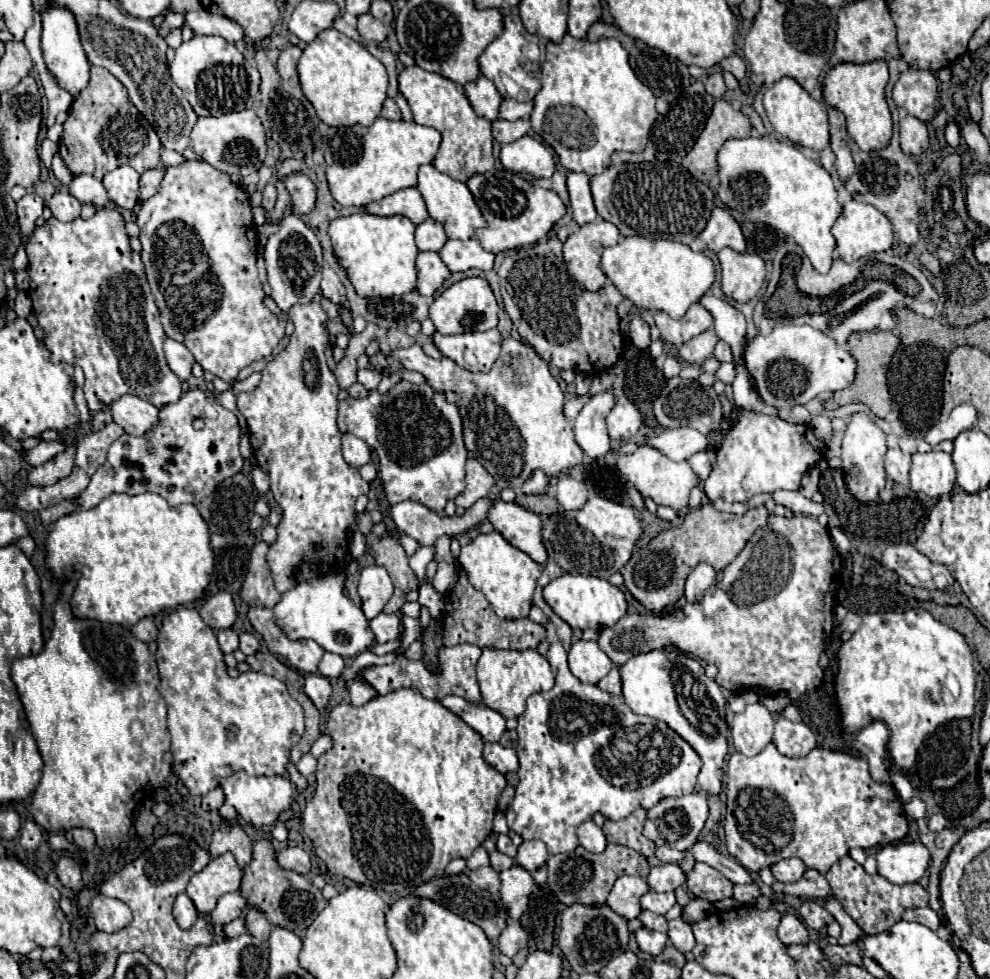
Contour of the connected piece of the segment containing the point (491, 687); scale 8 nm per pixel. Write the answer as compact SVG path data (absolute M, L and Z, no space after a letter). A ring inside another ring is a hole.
M484 648L476 664L476 676L482 692L482 704L500 712L504 718L518 718L524 712L530 694L548 692L554 686L554 674L550 670L550 664L536 650L516 652L516 650Z

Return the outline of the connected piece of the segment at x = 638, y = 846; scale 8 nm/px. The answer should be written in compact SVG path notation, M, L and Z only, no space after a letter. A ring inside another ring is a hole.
M636 810L636 814L620 820L620 822L612 822L612 820L606 820L604 824L604 834L606 834L606 840L612 842L612 844L622 844L622 846L628 846L636 852L640 852L642 856L650 858L654 856L654 842L650 842L644 834L642 834L642 826L644 826L644 818L646 818L646 810Z

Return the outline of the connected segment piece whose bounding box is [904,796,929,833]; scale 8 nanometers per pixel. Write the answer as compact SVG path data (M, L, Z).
M914 796L914 798L904 806L904 810L906 810L906 814L910 814L912 818L916 818L916 820L918 820L920 833L929 832L926 820L926 804L924 804L920 798L916 798L916 796Z

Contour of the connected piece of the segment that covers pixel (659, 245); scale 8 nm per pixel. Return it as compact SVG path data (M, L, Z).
M622 236L616 246L606 248L602 252L600 268L618 292L638 310L662 310L672 318L682 318L714 282L714 264L704 252L694 252L690 246L680 242L648 240L642 236Z

